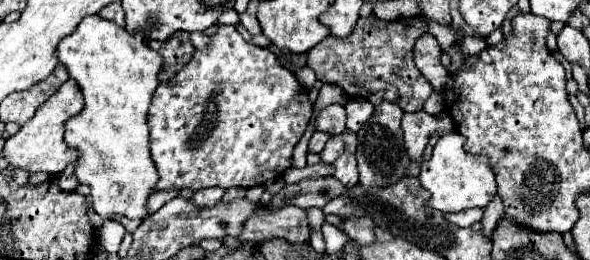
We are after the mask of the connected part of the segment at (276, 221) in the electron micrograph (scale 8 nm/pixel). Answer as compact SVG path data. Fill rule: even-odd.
M299 207L283 209L255 209L253 217L243 223L239 241L245 243L263 243L267 239L281 237L291 243L303 243L309 239L307 213Z

